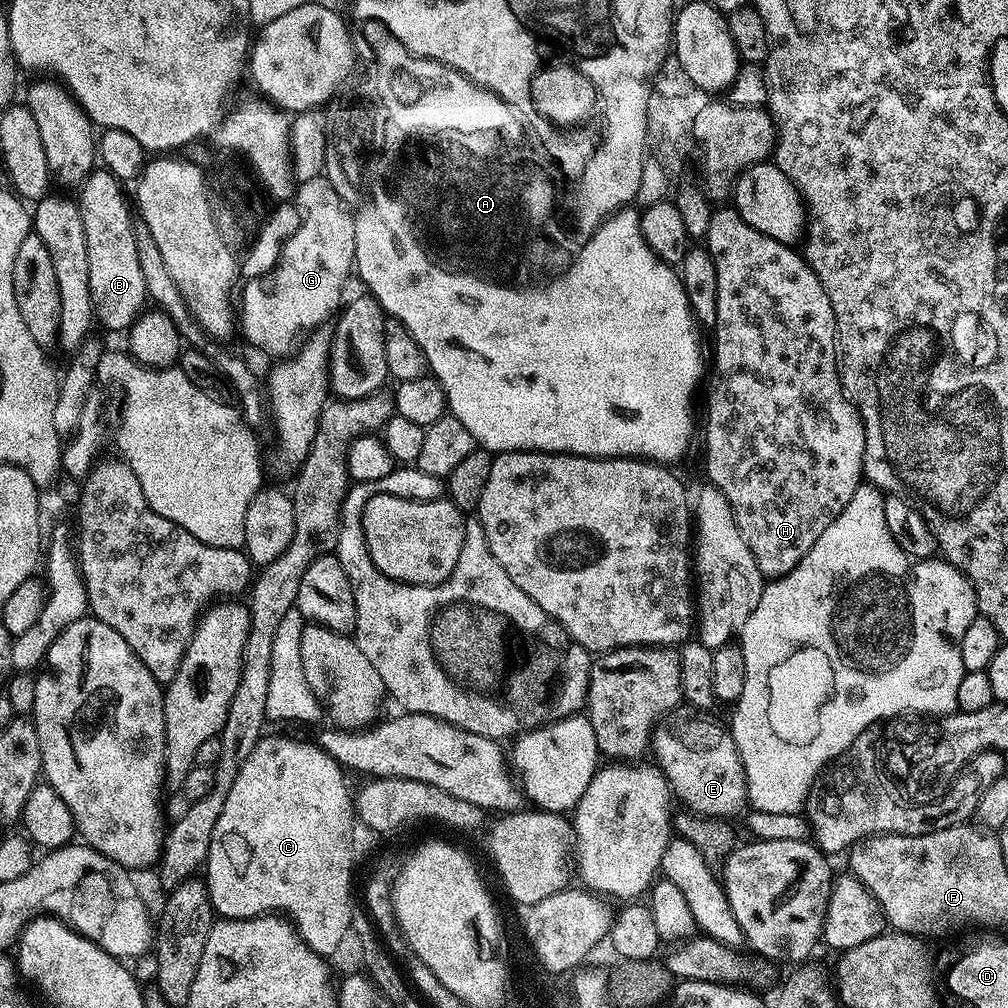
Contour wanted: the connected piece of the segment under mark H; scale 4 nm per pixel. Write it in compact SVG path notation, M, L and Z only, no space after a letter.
M720 206L720 207L717 207L717 208L716 208L716 209L715 209L715 211L713 211L713 213L712 213L712 217L711 217L711 218L710 218L710 226L709 226L709 227L708 227L708 234L707 234L707 237L706 237L706 249L707 249L707 251L708 251L708 254L709 254L709 256L710 256L710 258L712 258L712 259L713 259L713 262L714 262L714 269L715 269L715 273L716 273L716 274L717 274L717 280L718 280L718 292L717 292L717 318L716 318L716 324L715 324L715 327L714 327L714 333L716 333L716 376L717 376L717 380L716 380L716 385L714 385L714 386L713 386L713 388L712 388L712 393L710 393L710 394L709 394L709 396L708 396L708 421L706 421L706 422L705 422L705 424L704 424L704 421L703 421L703 424L702 424L702 432L703 432L703 428L704 428L704 464L705 464L705 466L706 466L706 467L708 467L708 477L707 477L707 479L708 479L708 480L709 480L709 481L710 481L710 482L711 482L711 484L713 484L713 486L714 486L714 487L716 487L716 488L717 488L717 489L718 489L718 490L720 490L720 491L721 491L721 492L722 492L722 494L724 494L724 495L725 495L725 496L726 496L726 500L727 500L727 502L730 502L730 506L731 506L731 507L732 507L732 508L733 508L733 514L734 514L734 518L735 518L735 519L736 519L736 520L737 520L737 528L738 528L738 530L739 530L739 531L740 531L740 532L741 532L741 538L743 538L743 539L744 539L744 542L745 542L745 544L746 544L746 546L748 546L748 547L749 547L749 550L750 550L750 554L752 554L752 555L753 555L753 556L754 556L754 560L755 560L755 561L756 561L756 563L757 563L757 566L758 566L758 570L760 570L760 571L761 571L761 574L762 574L762 576L763 576L763 577L764 577L764 578L779 578L779 577L781 577L781 576L784 576L784 575L785 575L785 574L786 574L786 573L787 573L787 572L789 572L789 571L790 571L790 570L794 570L794 566L798 566L798 562L802 562L802 558L806 558L806 554L807 554L807 553L808 553L808 551L809 551L809 550L810 550L810 546L814 546L814 542L818 542L818 538L822 538L822 530L826 530L826 526L830 526L830 522L834 522L834 521L835 521L835 520L836 520L836 519L837 519L837 518L838 518L838 514L842 514L842 510L843 510L843 509L844 509L844 507L846 507L846 505L848 505L848 503L849 503L849 502L850 502L850 498L854 498L854 494L855 494L855 493L856 493L856 489L857 489L857 488L859 488L859 487L860 487L860 485L861 485L861 483L862 483L862 473L863 473L863 470L864 470L864 447L865 447L865 446L866 446L866 434L865 434L865 433L864 433L864 424L863 424L863 423L862 423L862 422L861 422L861 421L860 421L860 414L859 414L859 412L857 412L857 411L856 411L856 406L855 406L855 404L853 404L853 403L852 403L852 401L851 401L851 400L849 400L849 399L848 399L848 396L847 396L847 394L845 394L845 392L844 392L844 384L843 384L843 383L842 383L842 382L841 382L841 381L840 381L840 371L839 371L839 370L838 370L838 366L837 366L837 365L836 365L836 319L835 319L835 318L834 318L834 306L830 306L830 298L826 298L826 290L822 290L822 282L818 282L818 278L817 278L817 277L816 277L816 275L815 275L815 274L814 274L814 270L813 270L813 269L812 269L812 268L811 268L811 266L809 266L809 265L808 265L808 262L807 262L807 260L805 260L805 259L804 259L804 257L803 257L803 255L801 255L801 253L800 253L800 252L799 252L799 251L797 251L797 249L796 249L796 248L795 248L795 247L792 247L792 246L789 246L789 245L787 245L787 244L783 244L783 243L782 243L782 242L778 242L778 241L777 241L777 240L775 240L775 239L774 239L774 238L770 238L770 237L769 237L769 236L767 236L767 235L766 235L766 234L762 234L762 233L761 233L761 232L759 232L759 231L758 231L758 230L754 230L754 226L750 226L750 225L749 225L749 224L748 224L748 223L746 223L746 221L744 221L744 220L743 220L743 219L742 219L742 217L740 217L740 215L739 215L739 214L738 214L738 213L737 213L737 212L736 212L736 209L735 209L735 207L732 207L732 206L728 206L728 208L722 208L722 207L726 207L726 206Z

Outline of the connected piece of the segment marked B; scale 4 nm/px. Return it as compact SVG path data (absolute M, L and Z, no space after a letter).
M100 166L88 173L79 185L78 203L82 214L82 230L86 230L86 255L90 261L90 298L95 319L112 332L122 333L135 323L148 300L146 281L138 266L138 250L134 246L133 213L128 213L130 200L124 197L121 181Z

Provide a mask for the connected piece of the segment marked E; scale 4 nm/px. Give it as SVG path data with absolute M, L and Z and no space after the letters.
M691 706L673 708L653 728L650 748L656 751L655 763L668 780L671 795L679 803L681 800L687 811L698 816L733 818L748 804L746 770L729 725L712 714Z

